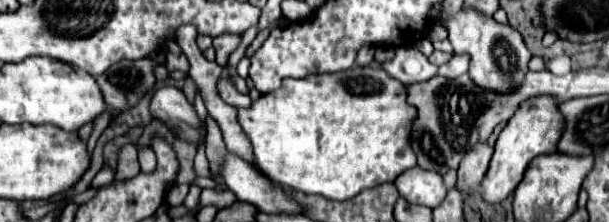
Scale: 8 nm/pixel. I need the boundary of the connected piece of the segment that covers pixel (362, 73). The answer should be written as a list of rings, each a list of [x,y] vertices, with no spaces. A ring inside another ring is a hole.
[[[352,66],[350,70],[344,70],[344,72],[334,72],[334,74],[322,74],[322,76],[306,76],[306,78],[284,78],[284,84],[270,92],[270,94],[264,94],[260,96],[256,102],[252,102],[250,108],[246,110],[238,110],[238,120],[240,120],[240,126],[244,128],[244,132],[248,134],[248,138],[252,140],[252,148],[254,148],[254,156],[256,156],[256,162],[260,166],[260,170],[270,178],[274,180],[276,184],[288,184],[292,186],[294,190],[298,192],[304,192],[304,194],[320,194],[328,200],[348,200],[348,198],[354,198],[356,194],[360,194],[362,190],[368,190],[368,188],[374,188],[378,184],[384,184],[384,182],[394,182],[394,178],[398,174],[402,174],[404,170],[416,166],[416,154],[410,150],[410,128],[412,128],[412,122],[416,120],[416,108],[412,104],[408,104],[408,92],[406,92],[406,86],[392,78],[388,72],[384,72],[382,68],[360,68],[360,66]]]

